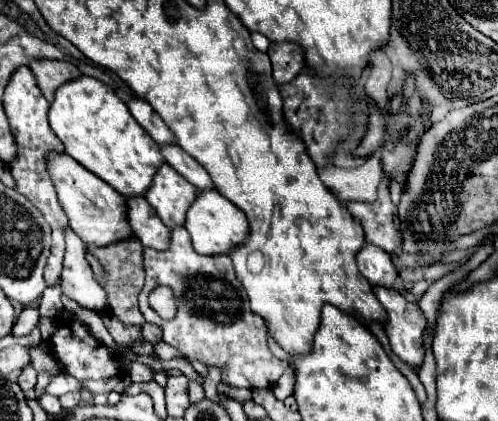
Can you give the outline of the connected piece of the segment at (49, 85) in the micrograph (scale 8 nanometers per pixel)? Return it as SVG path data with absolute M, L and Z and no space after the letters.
M36 59L36 63L30 63L28 65L38 81L38 87L42 91L42 95L52 103L52 97L54 97L54 91L70 81L70 79L76 79L80 77L80 71L76 65L68 63L68 61L50 61L50 59Z

